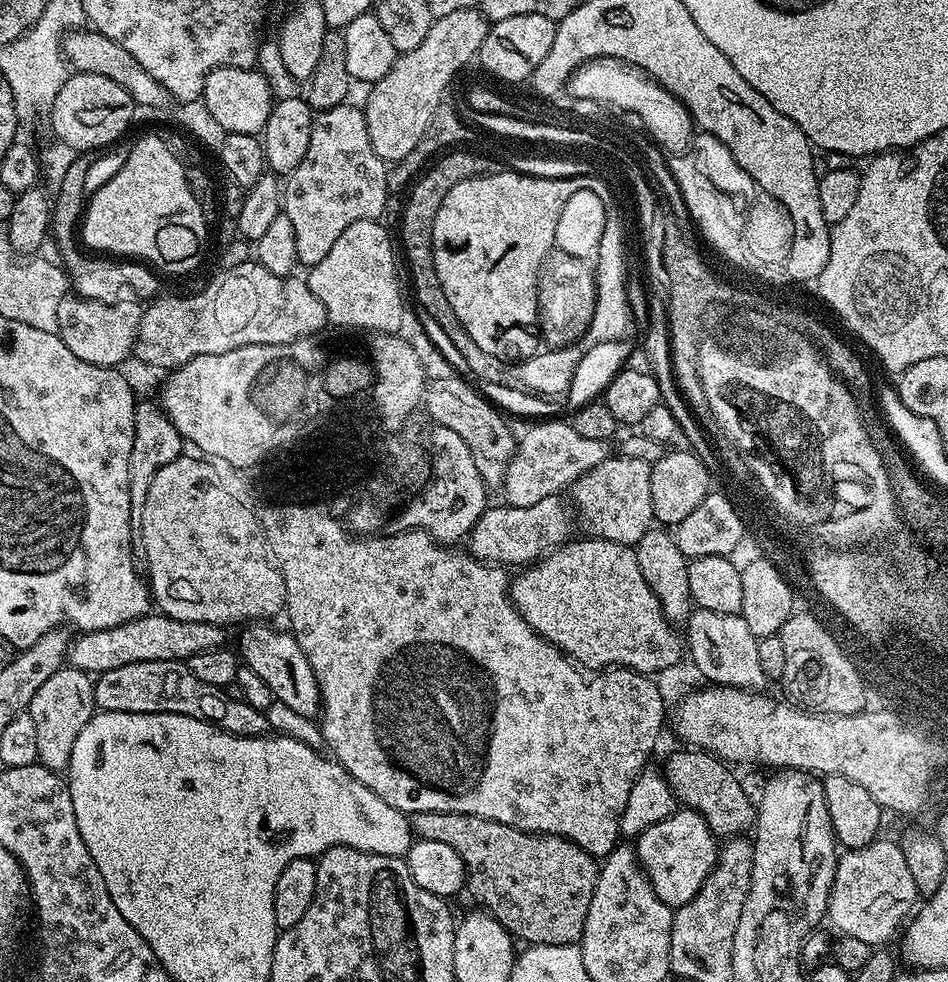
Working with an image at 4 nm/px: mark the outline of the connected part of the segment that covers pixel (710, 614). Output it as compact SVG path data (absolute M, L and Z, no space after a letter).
M696 608L687 622L686 652L696 663L696 668L712 686L760 690L769 683L762 658L758 658L759 639L750 634L743 616L739 614L714 614L714 610Z

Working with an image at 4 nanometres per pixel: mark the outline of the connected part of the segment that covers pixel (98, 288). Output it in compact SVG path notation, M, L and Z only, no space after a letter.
M76 208L76 215L72 216L72 220L60 220L60 224L68 224L68 228L60 228L60 232L50 232L53 243L56 243L60 250L61 258L59 257L59 259L73 293L79 295L84 292L88 296L96 296L96 298L102 298L102 300L112 300L116 296L118 288L127 284L132 287L141 300L150 300L161 291L161 289L159 290L159 278L161 279L161 277L154 273L149 265L140 262L123 262L106 256L88 258L82 254L76 248L76 240L78 244L78 229L83 211Z

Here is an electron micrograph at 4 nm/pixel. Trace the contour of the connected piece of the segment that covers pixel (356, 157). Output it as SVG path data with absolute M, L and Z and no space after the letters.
M345 102L325 112L316 112L310 130L310 147L298 162L298 170L286 177L282 188L282 214L290 218L294 226L294 242L298 249L300 264L311 266L322 262L330 254L330 246L338 242L338 234L359 220L380 220L388 204L389 165L370 144L363 107Z

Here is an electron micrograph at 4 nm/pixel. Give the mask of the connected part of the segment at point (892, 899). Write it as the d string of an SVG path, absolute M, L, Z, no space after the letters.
M877 838L865 848L845 851L837 859L828 899L827 919L832 920L837 933L858 938L873 946L889 943L888 939L895 934L896 927L905 923L918 900L913 875L906 864L901 845L896 840L884 839Z

